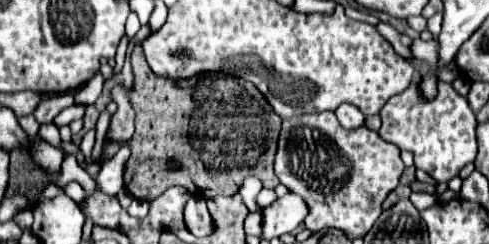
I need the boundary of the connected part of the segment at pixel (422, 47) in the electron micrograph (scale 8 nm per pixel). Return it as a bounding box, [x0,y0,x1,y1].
[411,39,439,63]

